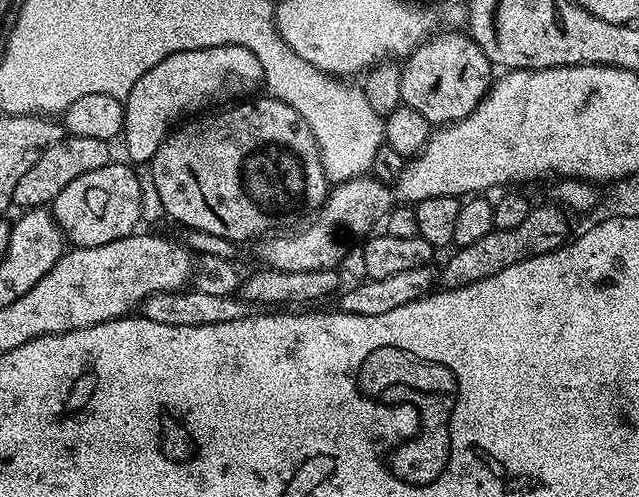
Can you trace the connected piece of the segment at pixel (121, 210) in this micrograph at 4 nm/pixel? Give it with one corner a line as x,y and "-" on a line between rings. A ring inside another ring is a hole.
111,163
100,167
100,171
88,171
88,175
80,175
80,179
72,179
60,195
52,202
54,221
62,231
62,236
71,246
87,249
100,247
104,243
119,241
131,236
139,228
141,222
141,183
139,174
130,170
129,164

